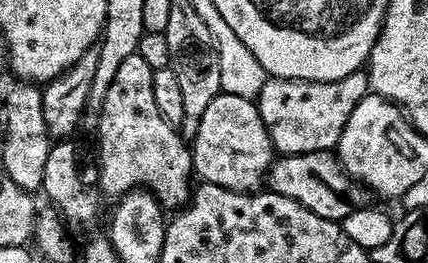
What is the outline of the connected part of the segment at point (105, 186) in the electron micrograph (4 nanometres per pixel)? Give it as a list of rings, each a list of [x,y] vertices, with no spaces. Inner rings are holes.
[[[133,54],[127,56],[116,69],[115,78],[111,80],[106,95],[99,109],[101,119],[97,122],[97,150],[101,153],[101,167],[97,170],[96,181],[102,195],[120,196],[131,190],[144,188],[156,196],[166,211],[173,212],[184,207],[189,201],[190,193],[195,185],[193,173],[193,156],[186,139],[182,138],[178,127],[171,125],[159,113],[155,104],[155,84],[153,83],[151,64],[143,60],[143,56]]]

